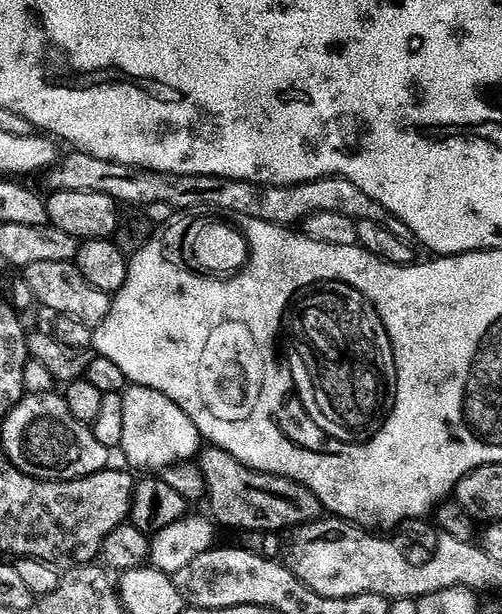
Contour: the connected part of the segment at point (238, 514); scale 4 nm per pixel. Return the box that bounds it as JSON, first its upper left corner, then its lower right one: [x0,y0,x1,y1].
[198,445,321,533]

